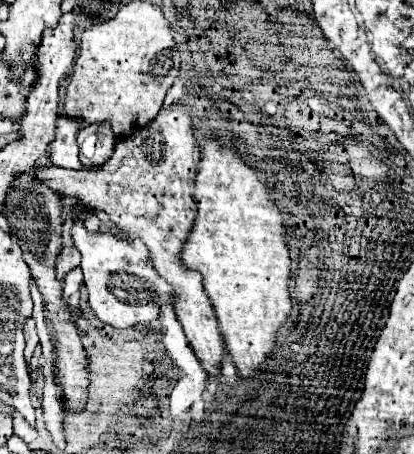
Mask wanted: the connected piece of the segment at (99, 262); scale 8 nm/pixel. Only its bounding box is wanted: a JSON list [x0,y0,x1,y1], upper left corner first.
[73,220,171,328]

